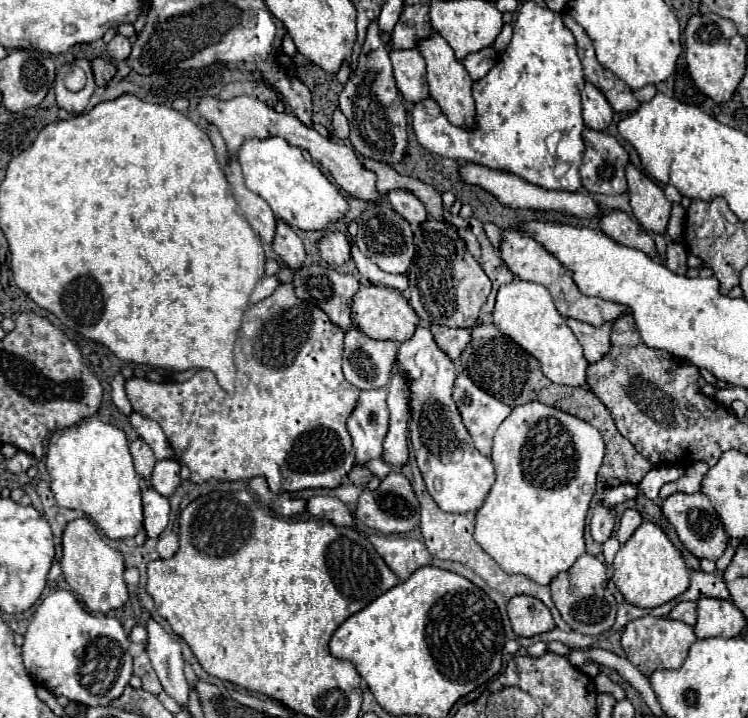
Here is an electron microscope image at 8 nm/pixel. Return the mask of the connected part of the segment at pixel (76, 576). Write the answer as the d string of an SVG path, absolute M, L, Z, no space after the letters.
M87 518L69 522L63 530L63 558L61 570L67 584L81 596L85 606L93 612L109 612L121 608L127 602L127 586L123 580L125 562L121 552L103 542L97 528Z

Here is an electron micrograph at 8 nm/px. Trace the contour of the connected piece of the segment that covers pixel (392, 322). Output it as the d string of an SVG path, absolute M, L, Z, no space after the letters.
M361 286L351 302L351 320L361 332L375 340L399 340L405 342L413 336L415 326L419 324L419 316L413 312L403 294L395 288L387 286Z

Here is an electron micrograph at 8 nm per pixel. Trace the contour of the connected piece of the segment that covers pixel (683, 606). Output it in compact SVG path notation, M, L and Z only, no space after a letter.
M681 602L681 604L677 604L671 610L669 618L681 620L681 622L685 622L689 626L695 626L695 620L697 620L697 604L695 602Z

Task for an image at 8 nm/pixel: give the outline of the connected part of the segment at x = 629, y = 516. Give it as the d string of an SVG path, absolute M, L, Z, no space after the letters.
M627 508L625 512L623 512L623 516L621 516L621 522L619 522L619 530L617 530L617 540L621 542L621 544L625 544L629 538L631 538L631 534L637 530L637 526L641 524L641 514L637 512L637 510L631 510L631 508Z

